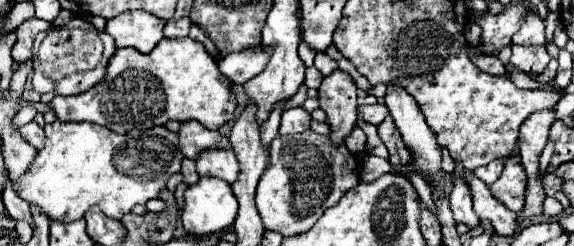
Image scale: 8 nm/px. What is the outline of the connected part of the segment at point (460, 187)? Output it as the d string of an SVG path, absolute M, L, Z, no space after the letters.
M452 173L452 191L450 191L450 209L454 213L456 221L466 223L470 229L478 223L478 217L474 217L472 209L472 193L464 177L458 177Z

